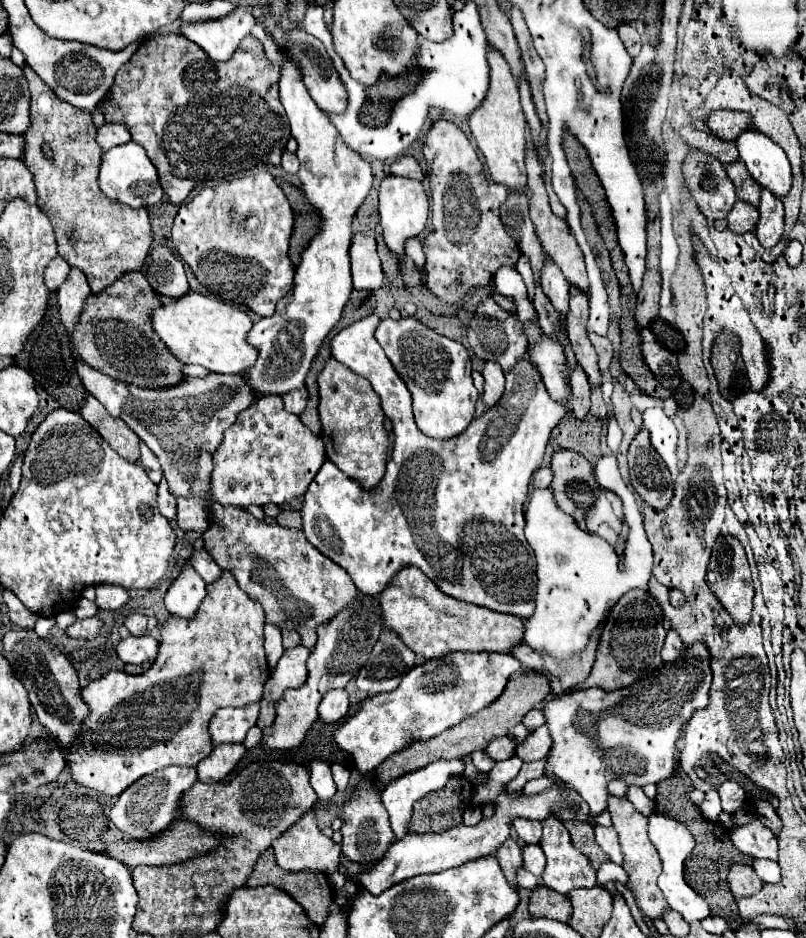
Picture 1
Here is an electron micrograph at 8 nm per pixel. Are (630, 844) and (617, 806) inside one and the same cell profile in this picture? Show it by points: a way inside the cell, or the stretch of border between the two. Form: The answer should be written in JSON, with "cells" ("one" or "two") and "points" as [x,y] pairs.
{"cells":"one","points":[[624,825]]}

